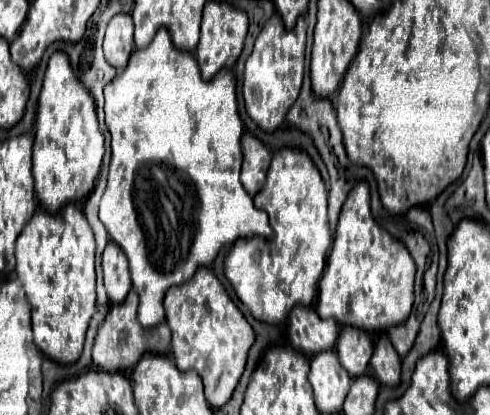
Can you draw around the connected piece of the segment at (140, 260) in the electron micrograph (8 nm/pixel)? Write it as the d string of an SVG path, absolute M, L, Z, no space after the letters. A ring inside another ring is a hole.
M159 28L153 42L147 48L135 50L129 58L129 64L123 74L119 74L109 86L105 86L105 124L111 134L111 166L109 166L109 178L107 178L107 188L99 204L99 214L101 222L105 224L109 236L121 246L129 260L129 270L131 270L131 280L133 280L133 290L139 294L139 322L141 326L157 326L165 320L165 308L163 308L163 296L165 290L173 284L183 284L189 278L193 278L197 266L209 266L217 252L223 246L231 246L239 236L271 236L271 226L267 222L267 214L259 208L255 208L253 198L243 190L239 172L241 172L241 134L243 134L243 122L237 112L237 98L235 98L235 78L231 70L221 70L219 76L211 78L209 82L201 80L201 72L197 66L197 60L191 52L187 50L177 50L169 30Z

